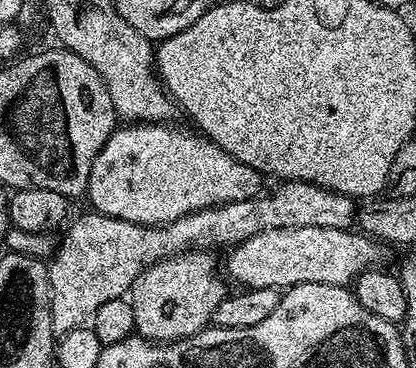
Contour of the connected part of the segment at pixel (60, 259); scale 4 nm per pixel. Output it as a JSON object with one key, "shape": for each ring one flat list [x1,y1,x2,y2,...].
{"shape":[[287,181,279,187,268,199,258,197,202,208,162,226,121,220,99,214,94,209,88,210,88,215,80,219,72,218,62,232,63,244,60,247,58,244,47,268,51,286,51,320,56,332,72,331,90,324,105,301,124,298,145,268,169,255,188,249,227,249,268,229,350,228,356,222,357,203,349,195,338,195,336,191,315,183]]}

